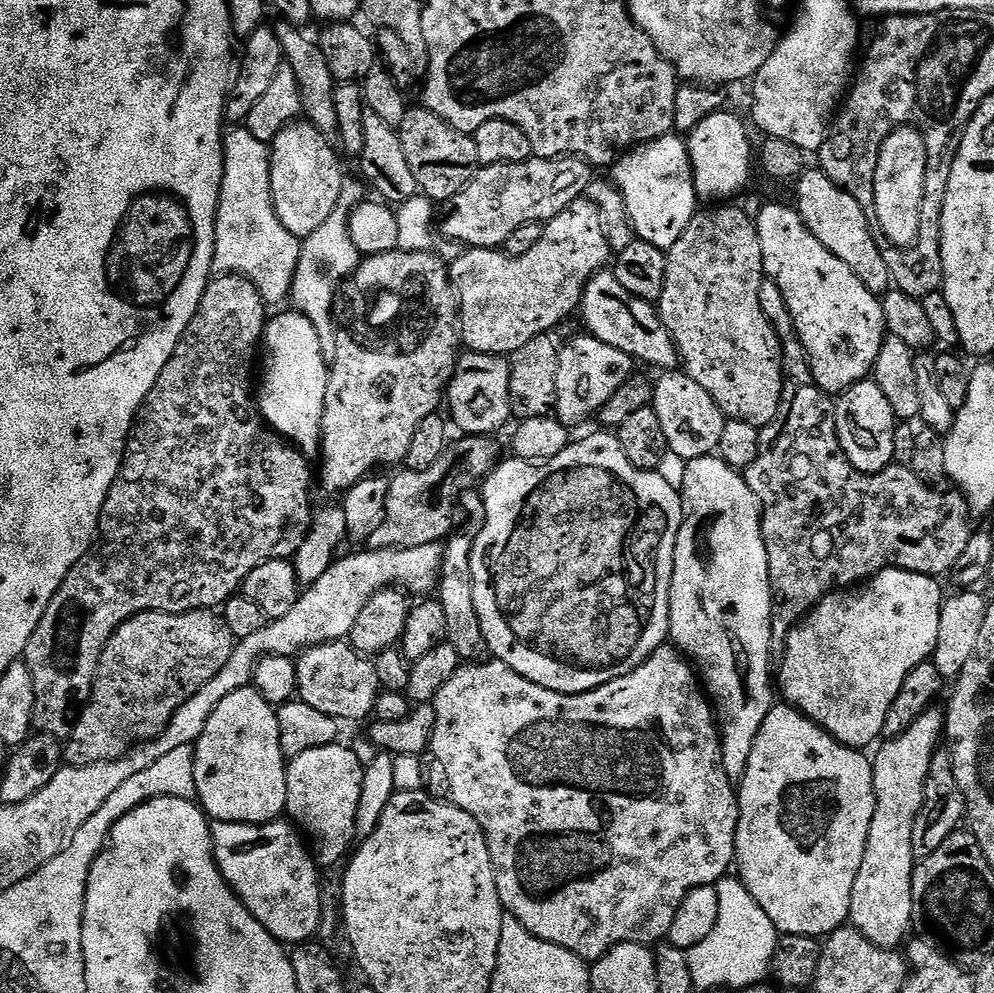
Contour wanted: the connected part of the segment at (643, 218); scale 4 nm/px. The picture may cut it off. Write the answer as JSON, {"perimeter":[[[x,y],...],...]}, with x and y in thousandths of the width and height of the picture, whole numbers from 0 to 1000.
{"perimeter":[[[673,135],[635,149],[615,166],[614,180],[628,201],[635,233],[663,250],[676,250],[702,212],[695,157],[683,136]]]}

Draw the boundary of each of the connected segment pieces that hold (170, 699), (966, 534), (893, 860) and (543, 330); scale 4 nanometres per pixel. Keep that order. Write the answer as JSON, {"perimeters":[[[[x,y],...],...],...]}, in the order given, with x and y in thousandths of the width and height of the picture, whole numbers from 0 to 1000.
{"perimeters":[[[[213,614],[200,616],[140,616],[121,628],[103,655],[101,670],[93,688],[88,709],[79,714],[72,731],[72,740],[63,750],[64,764],[71,772],[89,773],[95,767],[123,763],[135,753],[155,744],[175,723],[175,719],[191,702],[199,699],[227,667],[231,667],[235,641],[227,630],[224,619]]],[[[793,385],[789,388],[789,396],[783,409],[783,417],[779,425],[775,425],[765,434],[765,452],[763,459],[757,468],[747,472],[746,478],[749,485],[755,489],[755,493],[765,501],[767,513],[767,523],[765,533],[769,539],[769,549],[773,559],[773,573],[775,574],[775,586],[777,587],[777,637],[775,638],[775,659],[779,663],[788,663],[791,659],[791,647],[793,639],[799,629],[808,624],[827,602],[834,600],[836,596],[842,594],[852,594],[876,580],[882,580],[889,572],[910,572],[924,578],[941,580],[943,582],[957,577],[959,570],[968,562],[972,550],[976,546],[980,535],[979,517],[974,511],[973,504],[965,494],[941,495],[941,490],[936,489],[935,484],[926,482],[916,470],[913,469],[894,469],[888,471],[886,475],[864,475],[862,471],[851,461],[851,457],[845,448],[845,442],[841,436],[841,409],[838,400],[820,387],[815,389],[803,389]]],[[[942,711],[934,713],[915,735],[890,744],[880,754],[881,761],[876,762],[881,801],[879,828],[875,828],[867,876],[863,876],[863,884],[859,884],[853,926],[872,947],[888,955],[904,956],[904,951],[914,946],[913,935],[919,934],[918,881],[924,869],[918,851],[920,828],[930,811],[936,767],[940,767],[940,759],[947,756],[946,744],[949,746],[952,741],[952,721],[944,714]]],[[[591,199],[579,201],[569,211],[565,211],[565,216],[558,218],[556,222],[550,223],[547,226],[547,235],[545,240],[541,240],[535,251],[529,252],[529,256],[524,258],[512,258],[510,254],[503,250],[471,250],[459,263],[454,263],[453,273],[455,276],[455,288],[459,292],[459,300],[461,303],[461,329],[463,332],[463,341],[468,351],[476,354],[484,354],[485,356],[493,356],[494,359],[505,359],[508,361],[514,360],[516,354],[525,352],[525,348],[529,348],[529,344],[533,344],[537,340],[554,335],[554,330],[559,330],[574,314],[578,315],[584,308],[584,302],[588,298],[588,290],[601,274],[609,269],[608,266],[613,265],[614,259],[617,257],[618,250],[612,247],[614,236],[608,230],[608,220],[604,217],[604,209],[597,205]]]]}

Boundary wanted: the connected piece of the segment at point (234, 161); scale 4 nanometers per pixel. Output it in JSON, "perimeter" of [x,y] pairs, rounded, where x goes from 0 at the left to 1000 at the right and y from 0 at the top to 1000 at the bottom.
{"perimeter":[[[248,128],[232,130],[225,140],[225,178],[221,192],[221,206],[217,217],[214,275],[222,278],[246,278],[266,299],[289,303],[297,272],[301,266],[303,243],[286,230],[277,213],[273,197],[273,148],[266,145]]]}

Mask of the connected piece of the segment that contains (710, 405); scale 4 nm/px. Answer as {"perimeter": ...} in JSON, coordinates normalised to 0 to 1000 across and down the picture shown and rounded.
{"perimeter":[[[672,373],[656,392],[655,411],[666,425],[666,437],[670,437],[672,454],[682,457],[689,465],[717,458],[726,445],[727,429],[730,424],[728,415],[720,408],[718,401],[698,385],[687,373]]]}

